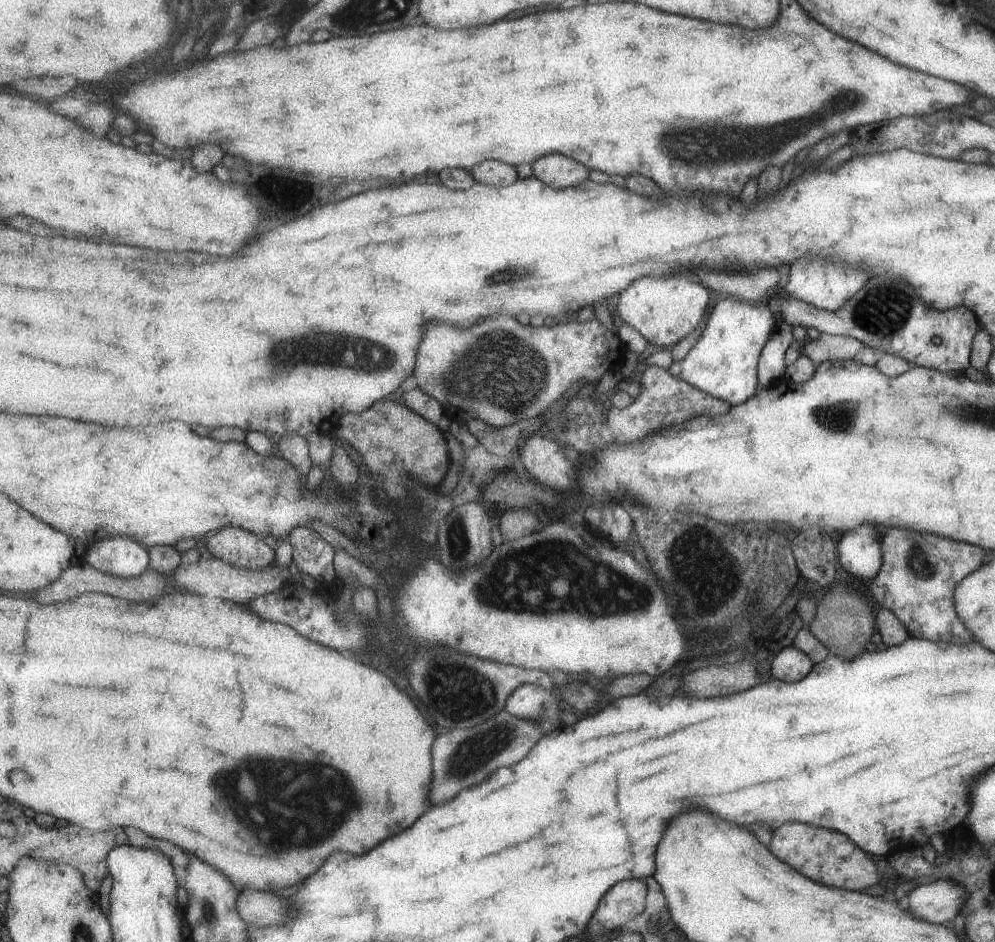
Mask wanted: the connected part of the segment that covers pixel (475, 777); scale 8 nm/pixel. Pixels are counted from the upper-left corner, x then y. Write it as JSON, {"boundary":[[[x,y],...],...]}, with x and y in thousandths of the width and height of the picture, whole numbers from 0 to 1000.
{"boundary":[[[509,753],[494,760],[490,765],[472,774],[457,774],[439,781],[435,790],[435,832],[431,841],[433,854],[445,854],[455,849],[465,837],[487,830],[506,813],[524,809],[548,781],[545,771],[534,763],[522,762]]]}

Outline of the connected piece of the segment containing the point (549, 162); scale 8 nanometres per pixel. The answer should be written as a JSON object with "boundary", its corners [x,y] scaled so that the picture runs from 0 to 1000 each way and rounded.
{"boundary":[[[552,163],[538,172],[536,187],[552,193],[552,197],[570,200],[592,191],[592,178],[568,163]]]}

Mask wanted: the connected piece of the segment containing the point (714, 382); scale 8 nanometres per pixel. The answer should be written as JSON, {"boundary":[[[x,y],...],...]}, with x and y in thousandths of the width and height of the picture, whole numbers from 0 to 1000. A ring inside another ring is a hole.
{"boundary":[[[725,318],[717,325],[709,348],[687,380],[671,389],[672,397],[734,431],[745,429],[760,417],[759,386],[775,352],[783,348],[782,340],[780,328],[772,320]]]}

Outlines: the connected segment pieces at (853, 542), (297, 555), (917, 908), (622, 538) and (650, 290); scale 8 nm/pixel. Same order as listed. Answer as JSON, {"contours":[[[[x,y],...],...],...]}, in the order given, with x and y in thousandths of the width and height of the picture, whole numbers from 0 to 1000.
{"contours":[[[[863,558],[840,571],[845,601],[853,610],[864,616],[873,616],[884,605],[884,577],[877,569],[877,561],[879,558]]],[[[310,559],[293,563],[289,575],[295,582],[295,597],[301,605],[311,609],[318,617],[337,616],[337,584],[325,572],[321,564]]],[[[941,932],[914,947],[912,962],[922,975],[934,975],[934,979],[956,979],[962,966],[970,958],[969,943],[958,933]]],[[[612,535],[606,541],[590,541],[588,544],[590,556],[594,556],[600,563],[610,563],[612,571],[616,575],[630,575],[636,565],[636,552],[632,550],[632,544],[622,535]]],[[[670,293],[670,295],[642,294],[621,316],[619,325],[623,338],[658,367],[676,367],[686,357],[690,357],[703,344],[711,327],[711,306],[701,297],[690,297],[690,293]]]]}

